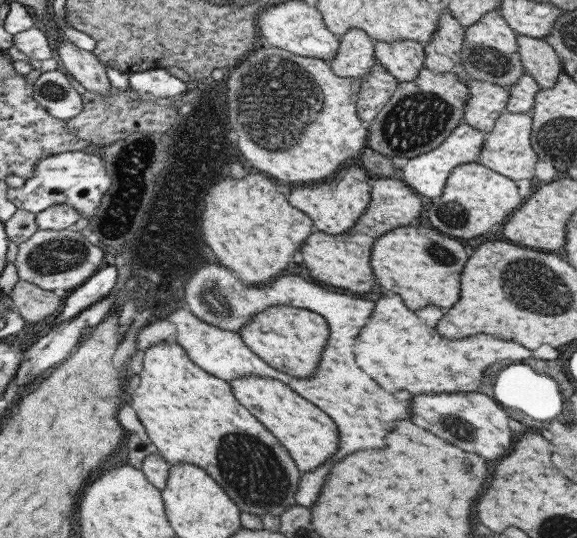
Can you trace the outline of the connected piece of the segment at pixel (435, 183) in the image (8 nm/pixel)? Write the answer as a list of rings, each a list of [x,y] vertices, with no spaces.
[[[460,123],[442,140],[434,149],[422,152],[406,161],[406,165],[399,171],[398,177],[415,194],[420,195],[424,200],[439,198],[442,189],[446,185],[448,173],[464,163],[478,163],[478,152],[482,149],[484,132],[478,131],[468,124]]]

